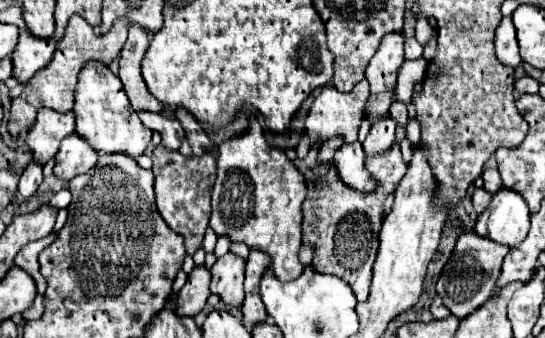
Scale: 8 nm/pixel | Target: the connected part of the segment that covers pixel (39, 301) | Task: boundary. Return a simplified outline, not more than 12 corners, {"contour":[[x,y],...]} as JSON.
{"contour":[[37,294],[33,305],[22,316],[39,319],[44,313],[44,297]]}

